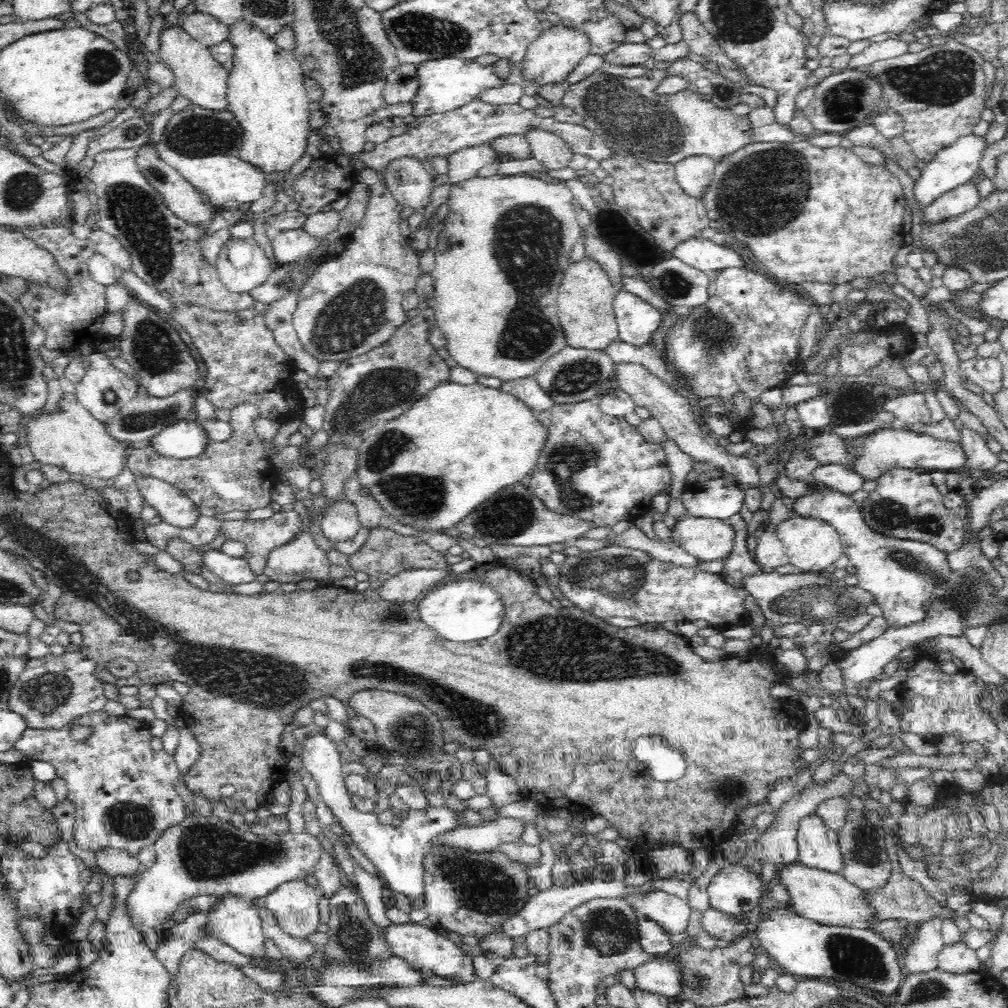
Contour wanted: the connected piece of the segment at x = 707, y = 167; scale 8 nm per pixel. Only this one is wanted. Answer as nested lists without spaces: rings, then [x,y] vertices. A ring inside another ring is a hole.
[[[694,156],[675,164],[677,183],[687,195],[702,199],[710,186],[716,164],[706,156]]]

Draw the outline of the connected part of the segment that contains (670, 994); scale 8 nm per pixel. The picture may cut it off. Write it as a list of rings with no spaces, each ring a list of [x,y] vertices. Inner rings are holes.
[[[678,946],[673,947],[666,954],[640,964],[633,971],[636,987],[661,997],[668,997],[672,1002],[678,999],[685,986],[683,968],[677,958],[681,950]]]

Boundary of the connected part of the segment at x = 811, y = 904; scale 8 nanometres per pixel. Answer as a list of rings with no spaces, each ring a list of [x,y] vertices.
[[[799,862],[788,864],[777,871],[775,882],[781,882],[786,886],[785,894],[788,894],[794,903],[794,910],[804,918],[821,925],[861,929],[868,929],[879,920],[879,912],[868,901],[867,891],[852,884],[852,881],[842,874],[822,872]]]

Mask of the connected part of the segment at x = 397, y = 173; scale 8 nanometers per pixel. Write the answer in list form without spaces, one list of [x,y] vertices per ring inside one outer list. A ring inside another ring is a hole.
[[[402,158],[394,160],[383,174],[387,187],[402,206],[422,213],[430,204],[435,183],[419,160]]]

